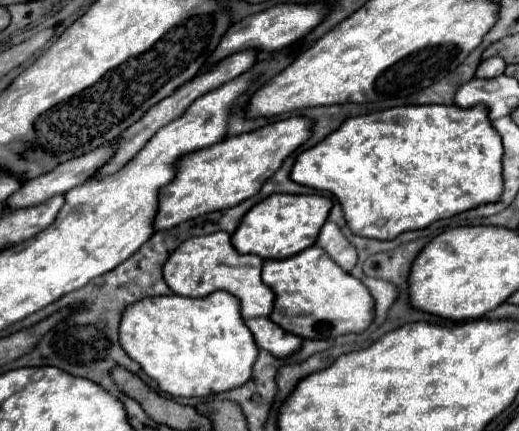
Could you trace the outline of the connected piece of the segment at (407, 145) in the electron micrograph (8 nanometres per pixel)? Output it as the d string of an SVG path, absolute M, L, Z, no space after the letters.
M404 105L404 107L392 107L392 109L384 109L384 111L376 111L376 113L346 119L326 139L322 139L320 143L316 143L314 147L302 151L296 157L296 163L292 167L290 177L292 177L292 181L296 181L300 185L332 193L340 201L342 211L344 211L344 219L346 219L346 223L348 223L348 227L354 235L372 237L372 239L394 239L404 231L424 229L424 227L428 227L430 223L434 223L438 219L446 219L446 217L458 215L462 211L470 211L478 205L496 203L502 195L502 141L500 141L498 131L492 127L492 123L488 119L488 107L486 105L476 105L476 107L470 107L470 109L456 107L456 105Z

